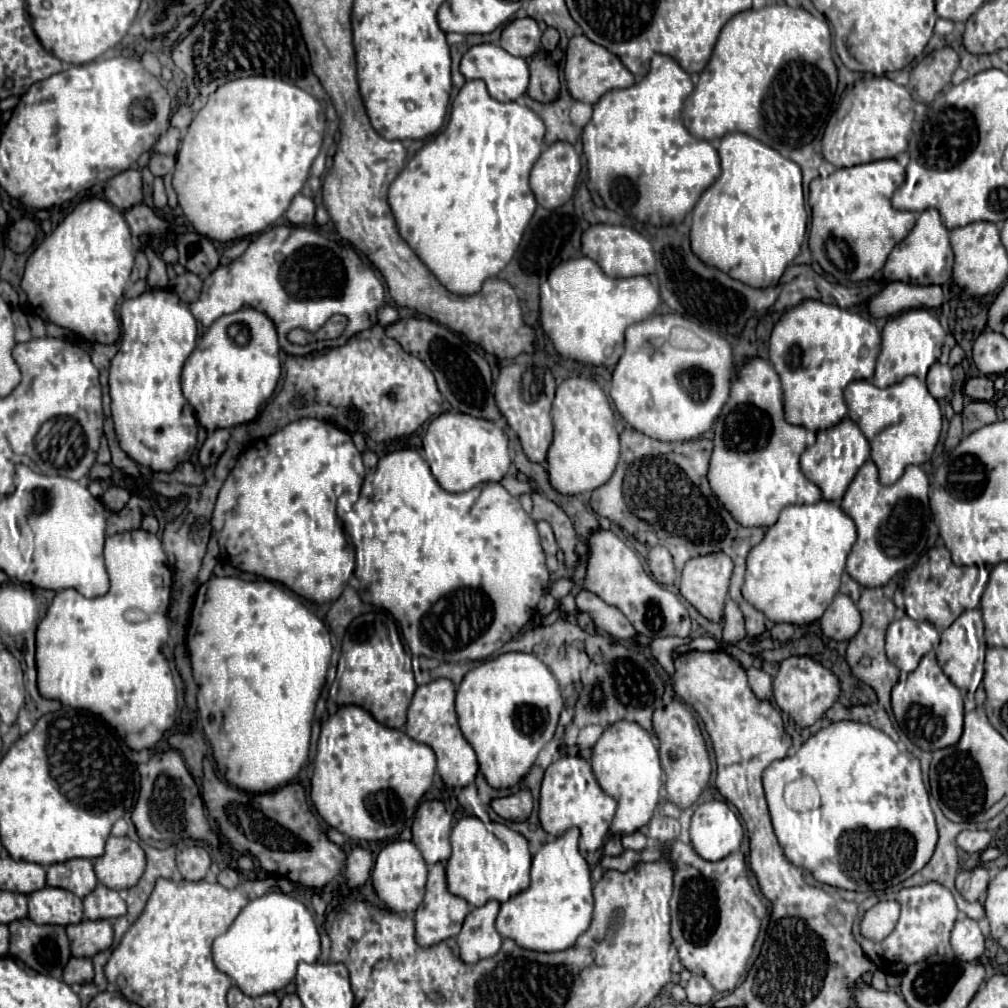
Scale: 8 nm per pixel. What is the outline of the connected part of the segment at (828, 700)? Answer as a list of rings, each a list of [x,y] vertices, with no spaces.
[[[789,657],[781,661],[779,673],[773,681],[773,697],[777,705],[781,711],[789,713],[799,727],[811,727],[815,721],[819,721],[837,703],[839,693],[839,679],[833,675],[833,671],[825,669],[811,657]]]

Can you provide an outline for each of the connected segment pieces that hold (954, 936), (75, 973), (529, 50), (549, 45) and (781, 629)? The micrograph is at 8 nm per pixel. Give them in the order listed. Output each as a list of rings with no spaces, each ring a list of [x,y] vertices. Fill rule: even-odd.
[[[961,915],[963,919],[957,919],[953,931],[951,931],[951,947],[957,959],[963,961],[977,961],[983,951],[985,951],[985,939],[983,933],[977,925],[977,921],[967,919],[965,915]]]
[[[71,957],[67,967],[63,969],[63,981],[67,985],[85,985],[85,983],[91,983],[93,981],[93,963],[91,959],[77,959],[77,957]]]
[[[513,19],[501,33],[501,47],[515,57],[529,57],[541,45],[541,31],[535,19]]]
[[[547,27],[547,31],[543,33],[543,49],[547,51],[553,51],[559,43],[559,33],[553,29],[553,27]]]
[[[779,623],[779,625],[775,625],[771,631],[771,637],[773,639],[779,639],[779,641],[789,641],[791,637],[793,637],[793,625],[787,625],[787,623]]]

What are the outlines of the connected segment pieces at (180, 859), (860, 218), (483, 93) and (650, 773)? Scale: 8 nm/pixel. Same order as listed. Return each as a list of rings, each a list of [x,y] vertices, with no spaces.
[[[191,845],[177,853],[177,867],[179,867],[179,873],[183,875],[183,879],[201,881],[201,879],[205,879],[207,871],[211,867],[211,857],[203,847]]]
[[[883,159],[855,165],[849,169],[837,169],[833,175],[825,179],[811,181],[809,205],[811,205],[811,233],[809,233],[809,249],[813,259],[823,267],[825,273],[833,275],[837,281],[857,283],[871,279],[887,261],[891,249],[903,241],[915,225],[915,215],[909,211],[897,211],[891,205],[893,191],[905,181],[905,169],[895,159]]]
[[[481,79],[467,81],[453,101],[447,127],[433,141],[425,143],[391,183],[387,199],[399,235],[451,293],[473,295],[517,251],[537,207],[529,187],[529,171],[541,153],[543,135],[545,123],[529,107],[493,99]]]
[[[619,721],[609,725],[593,747],[591,765],[601,789],[607,795],[615,797],[619,803],[615,819],[611,823],[611,831],[615,835],[635,833],[653,817],[659,803],[659,789],[663,785],[659,751],[653,745],[649,733],[631,721]]]

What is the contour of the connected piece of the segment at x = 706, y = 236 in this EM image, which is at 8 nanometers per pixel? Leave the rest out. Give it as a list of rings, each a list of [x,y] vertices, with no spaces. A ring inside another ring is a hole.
[[[729,133],[717,147],[721,157],[721,177],[701,195],[693,209],[691,249],[709,267],[721,269],[733,279],[751,287],[777,285],[785,267],[797,257],[807,231],[805,199],[801,189],[801,169],[779,151],[763,145],[745,133]]]

